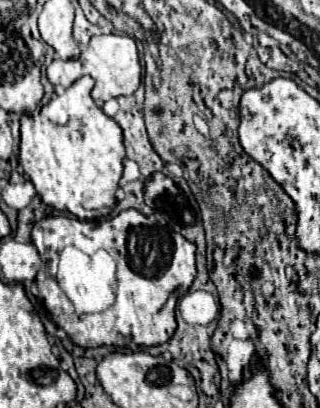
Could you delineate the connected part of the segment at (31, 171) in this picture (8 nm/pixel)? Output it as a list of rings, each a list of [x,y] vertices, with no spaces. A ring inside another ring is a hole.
[[[81,77],[65,93],[53,95],[39,113],[25,113],[21,117],[19,163],[25,175],[29,175],[45,205],[79,219],[99,219],[111,213],[117,203],[115,191],[125,159],[123,133],[91,99],[93,85],[91,77]]]

